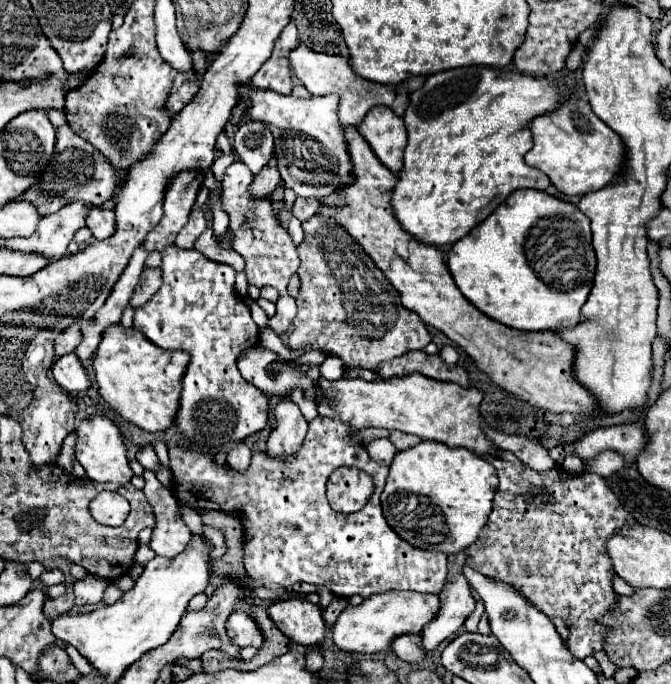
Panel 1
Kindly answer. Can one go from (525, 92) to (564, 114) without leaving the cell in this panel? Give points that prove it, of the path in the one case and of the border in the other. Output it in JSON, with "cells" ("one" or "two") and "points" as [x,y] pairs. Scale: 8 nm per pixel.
{"cells":"two","points":[[525,155],[533,146],[533,136],[529,131],[528,122],[536,116],[554,111],[561,101],[571,97],[571,93],[574,92]]}

